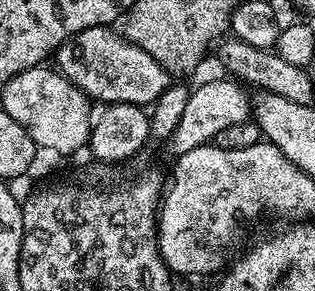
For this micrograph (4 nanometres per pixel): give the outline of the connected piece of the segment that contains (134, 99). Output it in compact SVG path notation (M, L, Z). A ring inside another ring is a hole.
M90 27L60 44L54 54L55 68L70 83L79 87L93 102L115 103L125 101L131 105L151 107L166 92L170 74L142 47L128 41L127 36L111 33L111 28Z

